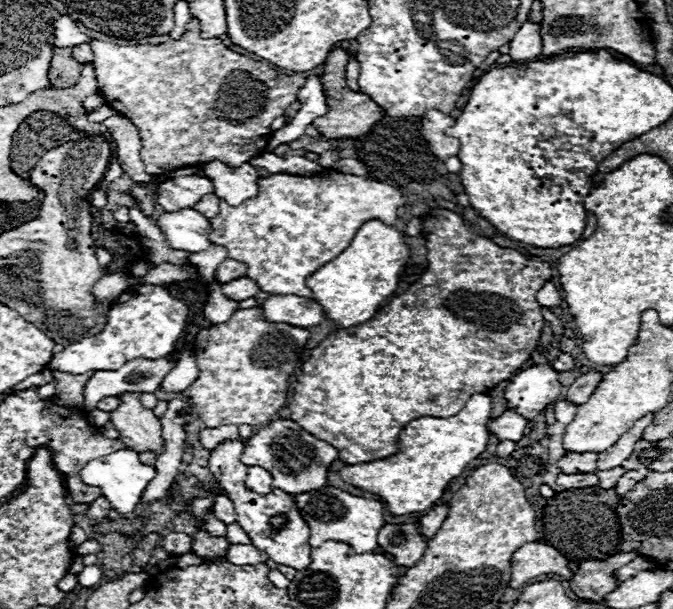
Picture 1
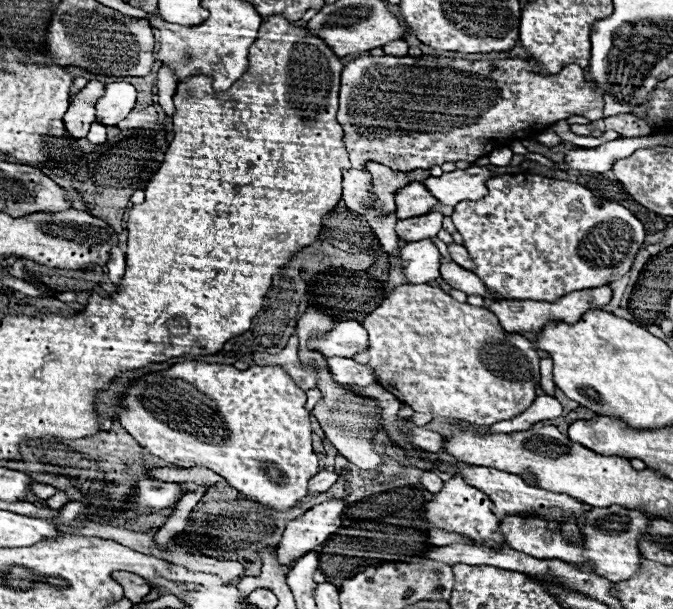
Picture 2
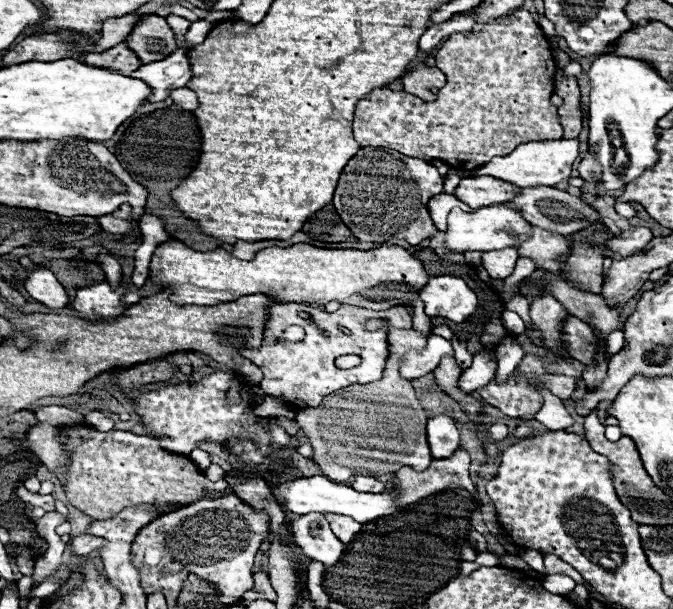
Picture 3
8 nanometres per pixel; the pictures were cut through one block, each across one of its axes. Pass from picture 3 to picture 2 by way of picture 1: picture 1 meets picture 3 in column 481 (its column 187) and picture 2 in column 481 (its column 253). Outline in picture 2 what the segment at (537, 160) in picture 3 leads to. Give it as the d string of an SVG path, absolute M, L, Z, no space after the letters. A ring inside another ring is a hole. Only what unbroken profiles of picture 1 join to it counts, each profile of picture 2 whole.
M470 166L464 170L444 172L440 178L430 176L424 180L426 188L440 200L440 204L456 206L462 200L480 200L488 194L486 182L494 174L486 166Z

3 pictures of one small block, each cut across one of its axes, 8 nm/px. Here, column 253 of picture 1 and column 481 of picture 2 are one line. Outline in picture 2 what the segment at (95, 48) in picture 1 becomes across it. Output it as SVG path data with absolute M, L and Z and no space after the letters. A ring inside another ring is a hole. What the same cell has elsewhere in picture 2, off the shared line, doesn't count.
M360 56L348 62L342 70L340 86L340 110L338 122L344 128L344 146L350 156L350 168L344 170L344 196L348 208L362 214L372 230L376 232L380 246L386 254L398 256L400 238L396 234L398 218L388 214L376 218L372 210L364 206L370 194L370 176L366 172L366 162L374 160L392 170L416 170L430 166L442 166L444 162L476 162L488 156L492 150L506 146L512 140L524 140L522 136L540 134L546 126L566 120L570 116L584 116L588 120L600 120L604 114L604 90L592 86L584 70L576 64L568 64L558 74L534 72L534 64L524 58L504 58L504 60L462 60L444 56Z

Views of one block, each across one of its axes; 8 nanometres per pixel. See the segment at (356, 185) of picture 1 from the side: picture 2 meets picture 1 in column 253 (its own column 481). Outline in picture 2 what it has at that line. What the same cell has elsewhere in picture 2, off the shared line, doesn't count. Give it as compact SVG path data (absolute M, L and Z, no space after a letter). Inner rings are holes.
M506 174L488 180L486 186L488 196L456 204L452 220L464 236L464 246L476 264L474 274L506 300L554 302L574 290L610 284L632 268L632 262L644 244L644 226L630 210L616 202L600 202L580 184L544 178L538 174Z

